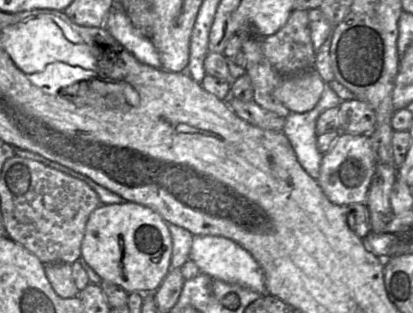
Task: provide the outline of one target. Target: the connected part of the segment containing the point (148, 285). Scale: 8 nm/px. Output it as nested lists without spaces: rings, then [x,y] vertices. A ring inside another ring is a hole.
[[[133,203],[104,204],[89,216],[81,244],[83,259],[103,281],[122,287],[127,293],[154,293],[169,272],[172,254],[172,239],[168,224],[148,207]]]

